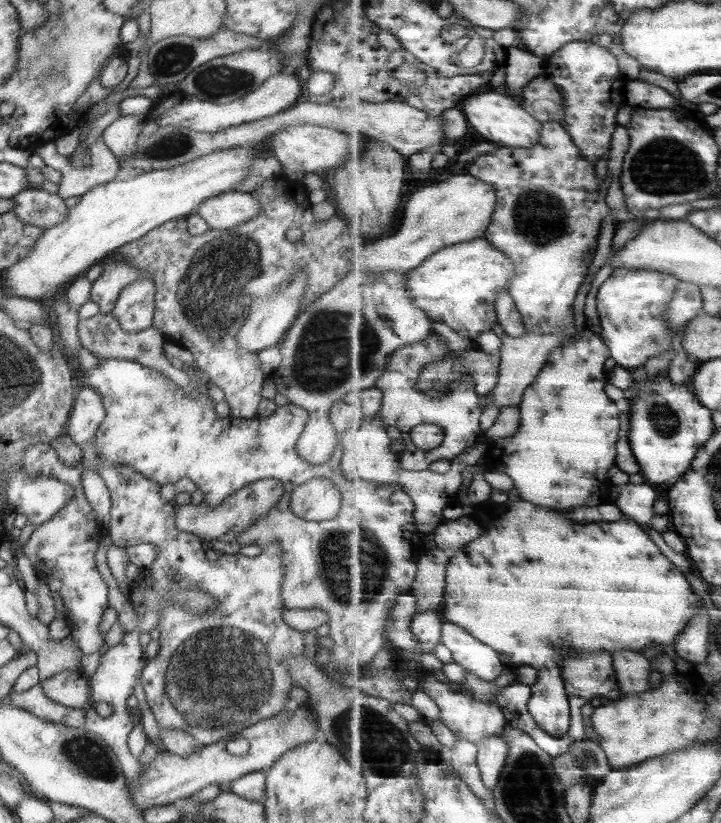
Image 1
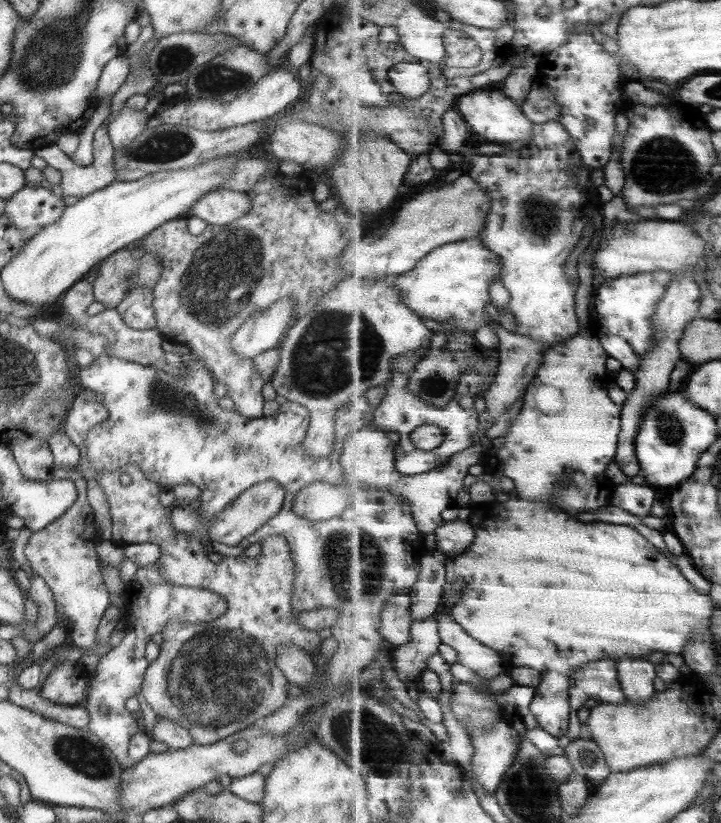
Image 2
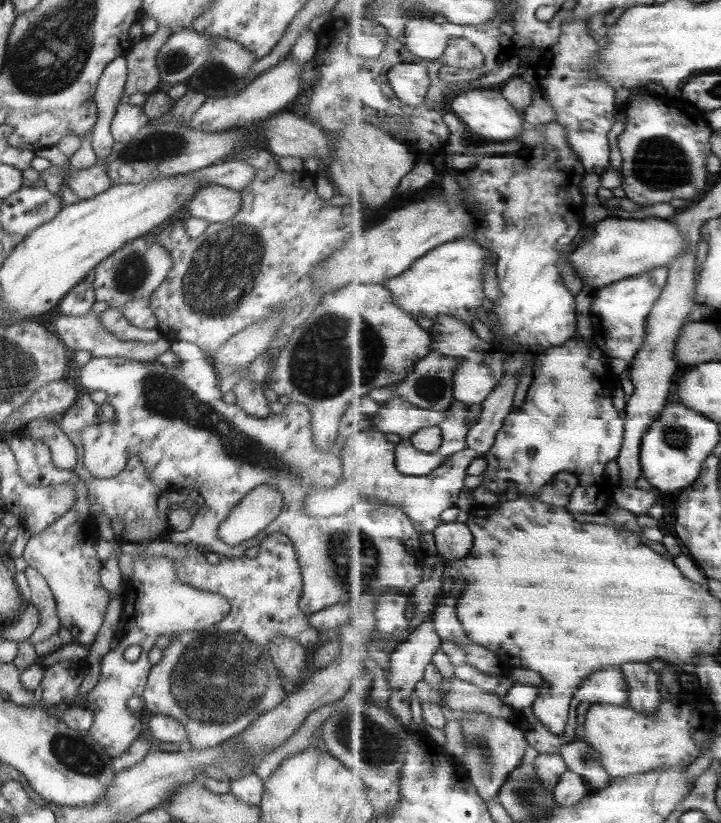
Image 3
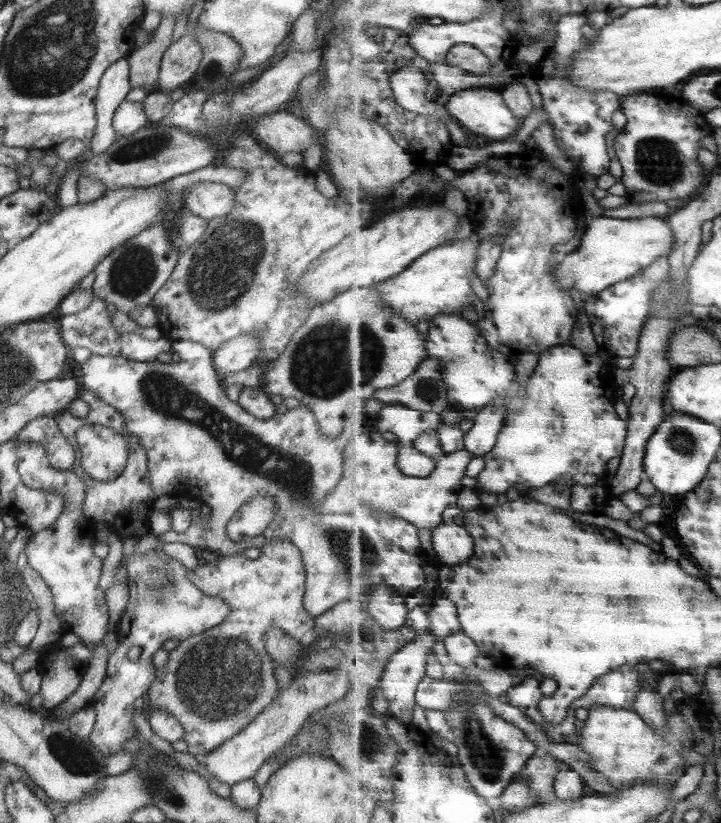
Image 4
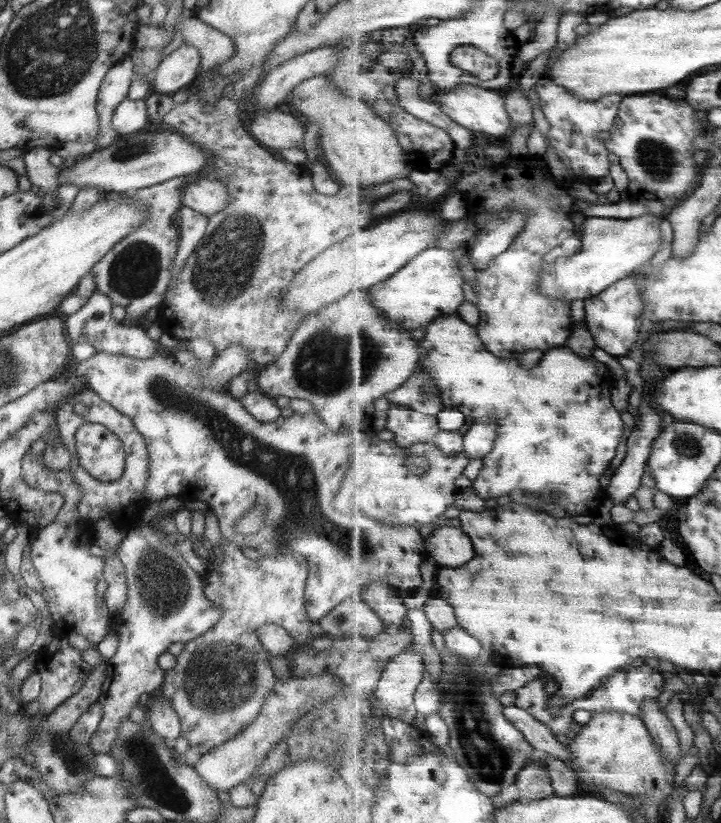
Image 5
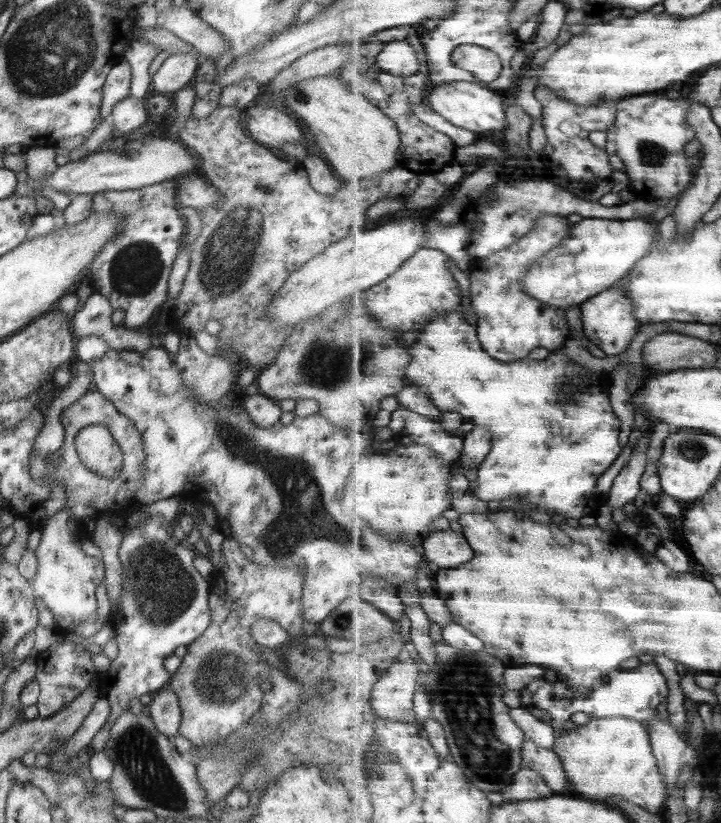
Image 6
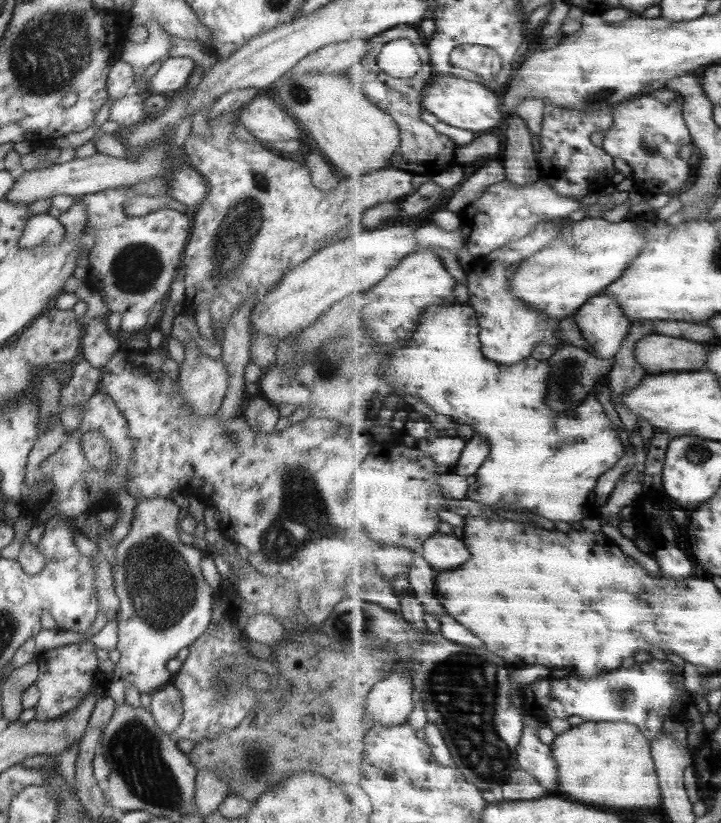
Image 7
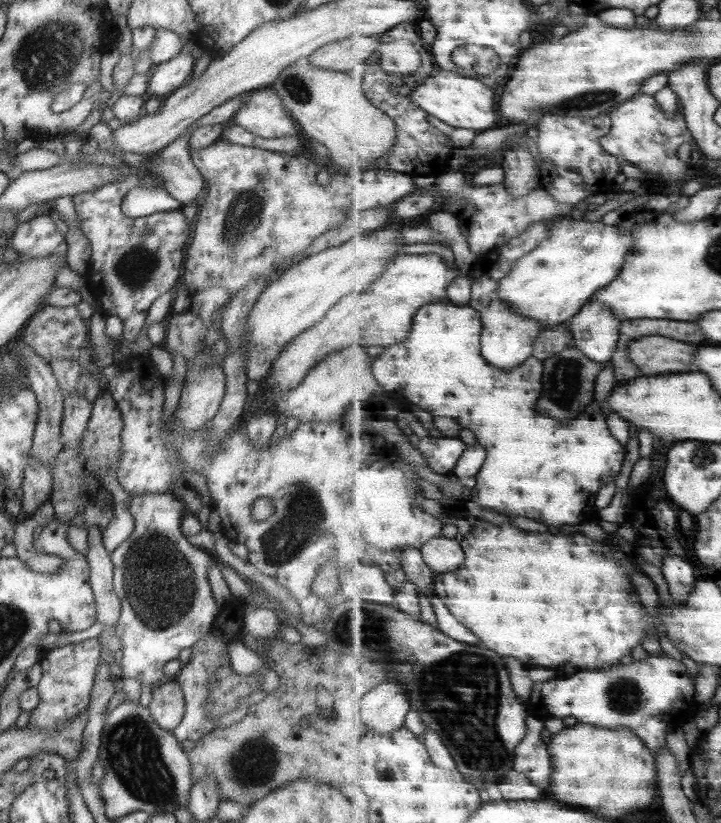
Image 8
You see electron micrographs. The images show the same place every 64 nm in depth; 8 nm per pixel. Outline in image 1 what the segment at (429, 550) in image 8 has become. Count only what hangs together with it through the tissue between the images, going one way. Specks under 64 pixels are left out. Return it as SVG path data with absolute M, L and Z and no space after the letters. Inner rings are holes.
M462 515L437 526L433 536L436 548L453 549L457 553L471 541L477 539L481 535L481 531L483 531L482 526L472 515Z

